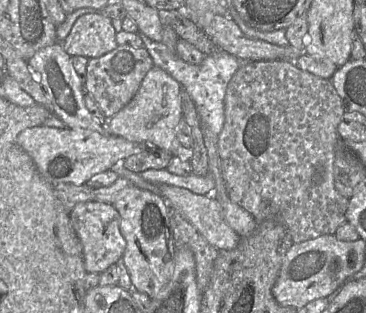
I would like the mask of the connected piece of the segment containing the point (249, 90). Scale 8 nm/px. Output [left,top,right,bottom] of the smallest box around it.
[217,60,349,243]

